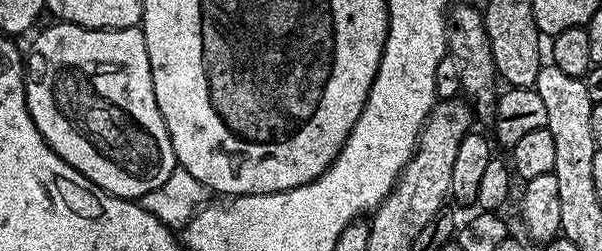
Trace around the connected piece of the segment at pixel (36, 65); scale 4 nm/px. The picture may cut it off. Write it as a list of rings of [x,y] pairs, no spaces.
[[[62,21],[52,22],[52,27],[47,27],[31,43],[31,52],[25,55],[25,82],[27,85],[27,108],[33,117],[33,125],[41,133],[41,137],[77,173],[81,173],[94,187],[100,187],[111,195],[122,199],[139,201],[143,195],[158,186],[164,185],[169,175],[176,169],[175,150],[167,132],[161,109],[157,105],[157,97],[153,93],[153,73],[149,65],[149,49],[145,49],[145,37],[139,27],[126,27],[116,31],[94,31],[91,27],[82,27]]]

